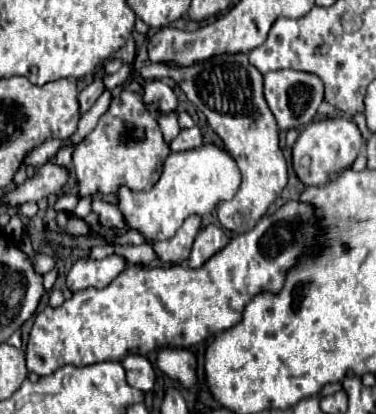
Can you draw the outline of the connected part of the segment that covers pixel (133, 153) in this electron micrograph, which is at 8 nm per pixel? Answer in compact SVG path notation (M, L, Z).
M123 90L121 94L113 96L109 110L99 118L95 130L89 136L85 136L73 150L73 168L77 174L77 184L81 182L79 192L81 196L115 194L119 184L125 184L131 190L151 190L161 176L167 154L169 154L169 146L163 142L157 118L145 108L145 104L135 92Z

